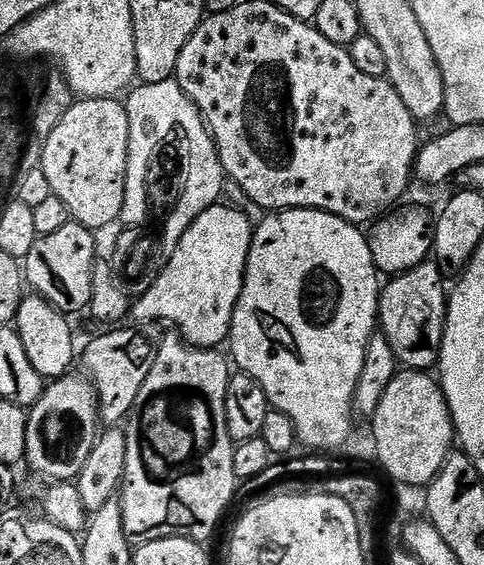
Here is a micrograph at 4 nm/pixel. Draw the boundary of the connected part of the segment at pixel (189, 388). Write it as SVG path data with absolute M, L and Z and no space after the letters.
M177 333L163 337L156 347L156 357L136 404L125 419L126 439L130 442L124 463L120 501L124 516L124 536L137 548L152 540L164 540L177 532L194 542L209 543L222 513L234 498L234 485L239 485L236 467L232 465L236 443L228 432L224 396L228 392L231 363L217 349L202 350L182 341Z

